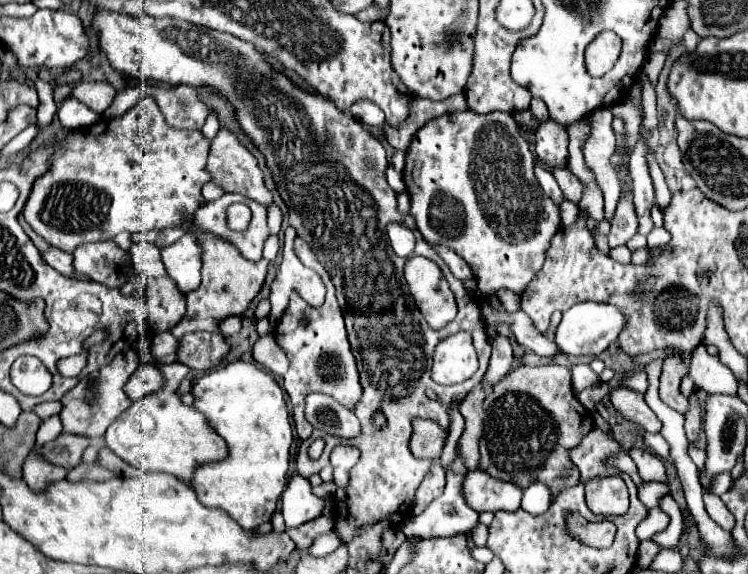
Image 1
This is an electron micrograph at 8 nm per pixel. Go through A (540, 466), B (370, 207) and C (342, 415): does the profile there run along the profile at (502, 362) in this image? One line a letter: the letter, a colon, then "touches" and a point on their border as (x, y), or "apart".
A: touches (499, 380)
B: touches (488, 363)
C: apart

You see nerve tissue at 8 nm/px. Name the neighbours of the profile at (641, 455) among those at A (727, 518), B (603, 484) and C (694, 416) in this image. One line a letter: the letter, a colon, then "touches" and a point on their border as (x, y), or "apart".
A: apart
B: apart
C: apart

